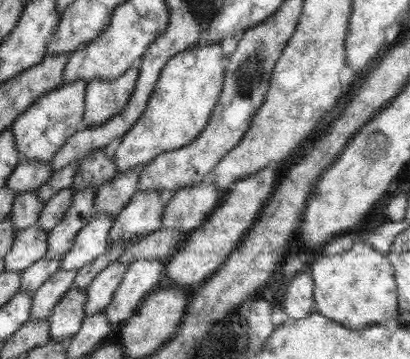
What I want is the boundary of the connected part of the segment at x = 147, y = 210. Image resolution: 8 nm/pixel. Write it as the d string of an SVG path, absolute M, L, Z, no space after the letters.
M138 189L125 208L116 215L107 236L108 246L115 241L129 244L141 235L155 232L163 224L165 208L163 191Z

